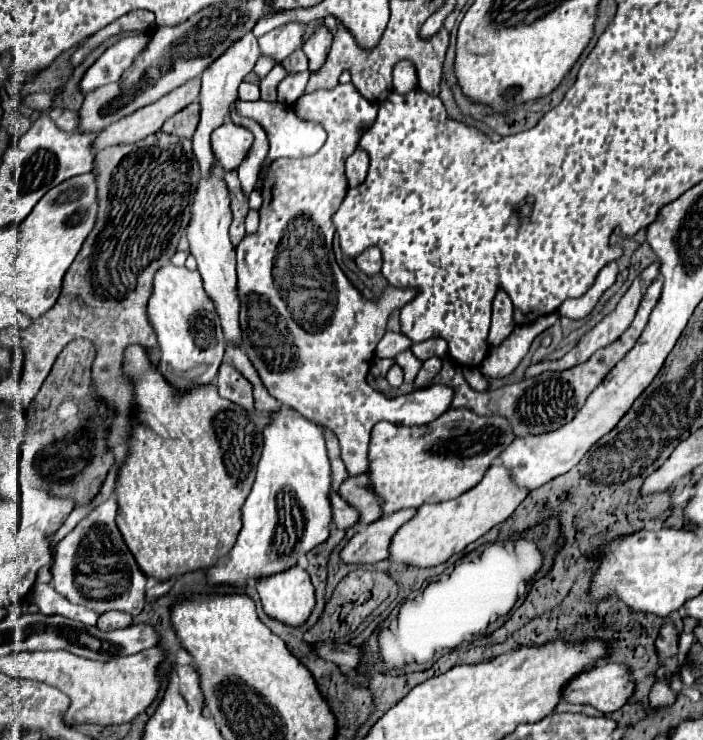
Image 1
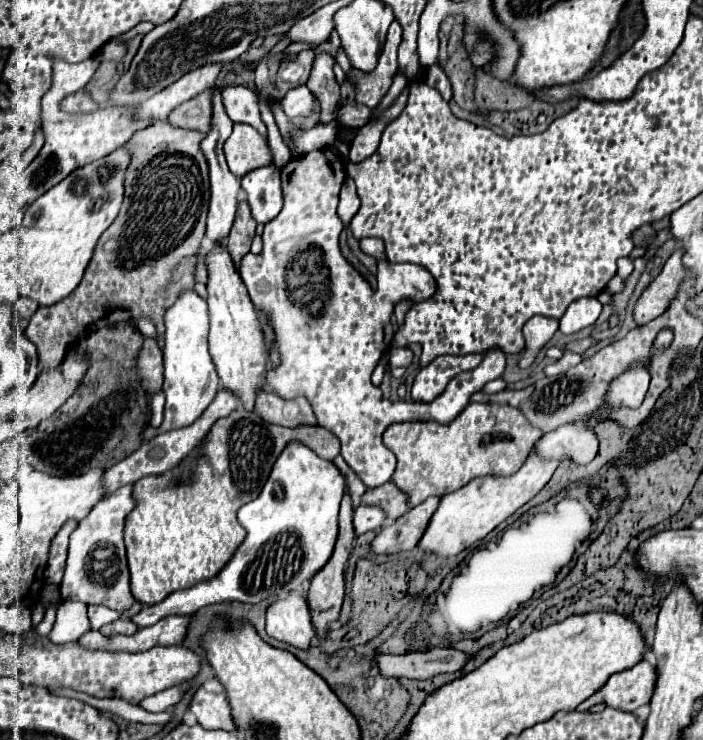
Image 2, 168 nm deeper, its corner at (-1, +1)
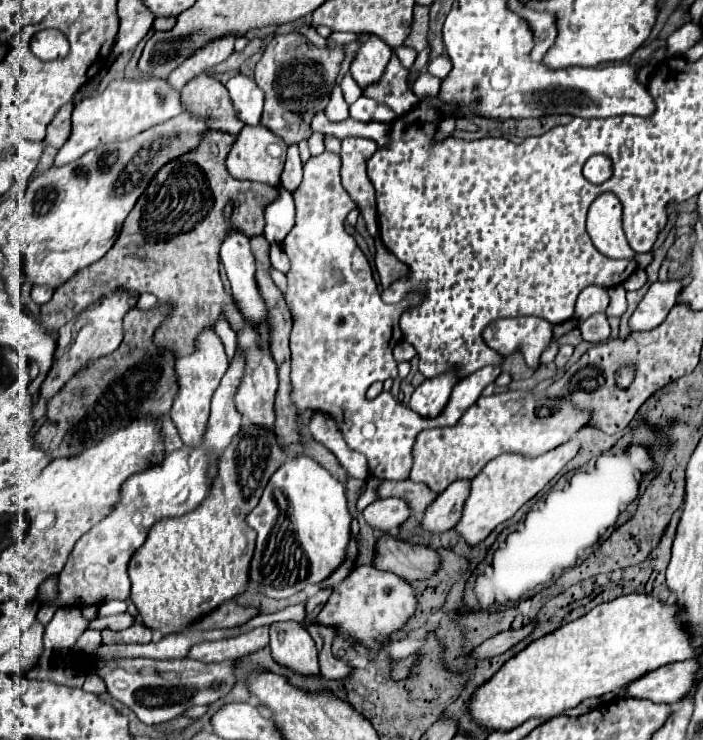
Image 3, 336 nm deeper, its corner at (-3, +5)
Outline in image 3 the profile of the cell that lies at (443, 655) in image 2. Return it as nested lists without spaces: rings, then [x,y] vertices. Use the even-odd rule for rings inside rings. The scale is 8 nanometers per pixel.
[[[531,621],[531,623],[523,625],[523,627],[521,627],[521,629],[517,629],[517,631],[513,631],[513,629],[503,631],[503,633],[499,633],[499,635],[495,635],[495,637],[487,639],[483,645],[479,645],[479,647],[473,651],[473,657],[485,659],[485,657],[501,655],[501,653],[505,653],[507,649],[511,649],[513,645],[517,645],[519,641],[523,641],[523,639],[525,639],[533,629],[535,629],[535,623]]]

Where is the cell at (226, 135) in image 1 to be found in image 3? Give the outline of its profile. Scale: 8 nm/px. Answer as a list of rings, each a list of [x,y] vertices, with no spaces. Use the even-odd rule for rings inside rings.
[[[245,125],[227,157],[227,169],[235,179],[249,179],[277,187],[281,183],[281,171],[285,165],[285,151],[287,145],[269,129],[261,125]],[[275,143],[281,149],[277,157],[269,153],[269,145]]]

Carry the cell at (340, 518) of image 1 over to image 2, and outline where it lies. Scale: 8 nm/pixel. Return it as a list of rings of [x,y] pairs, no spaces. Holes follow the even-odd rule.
[[[359,505],[353,509],[353,527],[355,527],[357,535],[379,529],[383,525],[383,521],[385,521],[385,513],[381,509],[367,507],[367,505]]]

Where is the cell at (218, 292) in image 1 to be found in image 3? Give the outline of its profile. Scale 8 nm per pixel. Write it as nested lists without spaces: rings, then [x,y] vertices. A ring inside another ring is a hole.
[[[245,325],[245,329],[241,333],[237,333],[239,345],[245,349],[247,353],[247,367],[245,367],[245,377],[243,383],[235,395],[237,401],[237,409],[239,413],[251,423],[251,425],[261,425],[267,429],[275,427],[275,393],[277,393],[277,365],[273,363],[271,351],[263,345],[259,345],[257,341],[257,333]]]

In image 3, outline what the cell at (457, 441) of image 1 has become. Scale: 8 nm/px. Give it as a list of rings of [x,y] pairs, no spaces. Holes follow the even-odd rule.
[[[505,391],[491,397],[479,397],[453,427],[425,429],[417,435],[413,447],[411,477],[441,493],[457,479],[473,479],[491,459],[503,453],[521,453],[525,457],[543,455],[571,439],[573,433],[589,423],[589,413],[569,405],[565,397],[545,397],[527,391]]]

